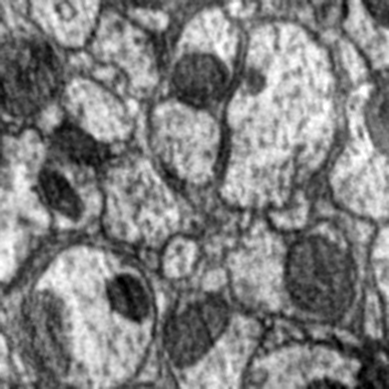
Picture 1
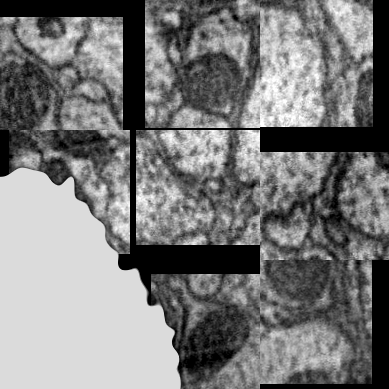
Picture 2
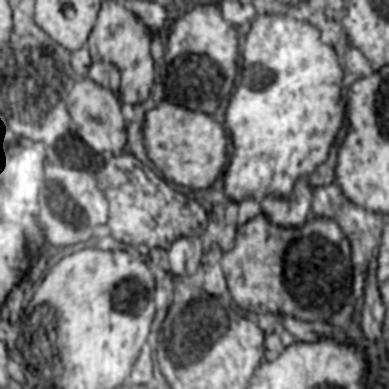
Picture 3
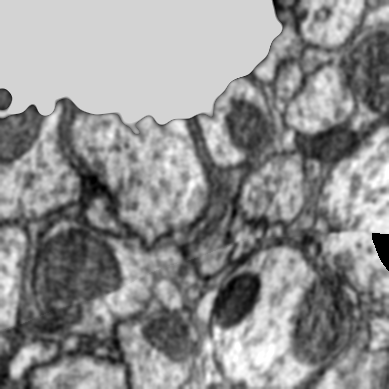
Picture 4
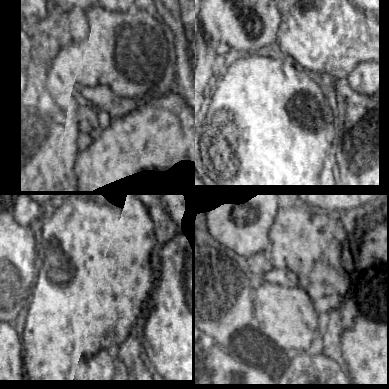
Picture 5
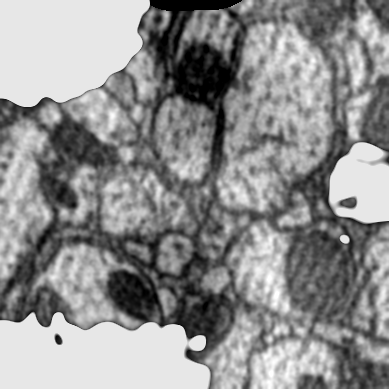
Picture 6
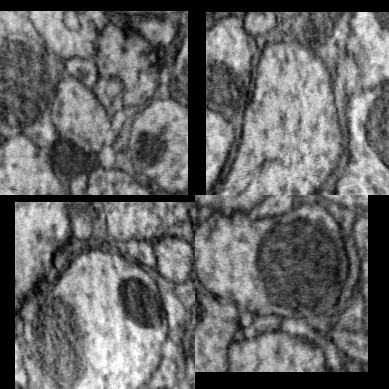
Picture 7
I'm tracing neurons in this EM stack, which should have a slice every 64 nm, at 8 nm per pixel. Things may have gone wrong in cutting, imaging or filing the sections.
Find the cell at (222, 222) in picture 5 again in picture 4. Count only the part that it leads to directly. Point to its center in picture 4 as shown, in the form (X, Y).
(345, 3)

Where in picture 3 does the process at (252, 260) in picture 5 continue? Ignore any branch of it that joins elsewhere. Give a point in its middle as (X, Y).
(80, 62)

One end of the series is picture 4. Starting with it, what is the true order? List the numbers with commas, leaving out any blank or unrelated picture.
4, 7, 6, 1, 3, 2, 5

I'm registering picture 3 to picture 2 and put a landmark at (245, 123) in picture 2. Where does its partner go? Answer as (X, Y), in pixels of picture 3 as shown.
(233, 123)

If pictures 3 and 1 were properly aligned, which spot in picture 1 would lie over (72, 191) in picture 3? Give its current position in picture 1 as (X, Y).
(68, 182)

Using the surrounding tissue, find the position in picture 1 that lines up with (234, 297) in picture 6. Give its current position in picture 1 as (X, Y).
(231, 300)

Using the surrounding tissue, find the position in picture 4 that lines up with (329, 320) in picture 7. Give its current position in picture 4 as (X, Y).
(18, 337)

